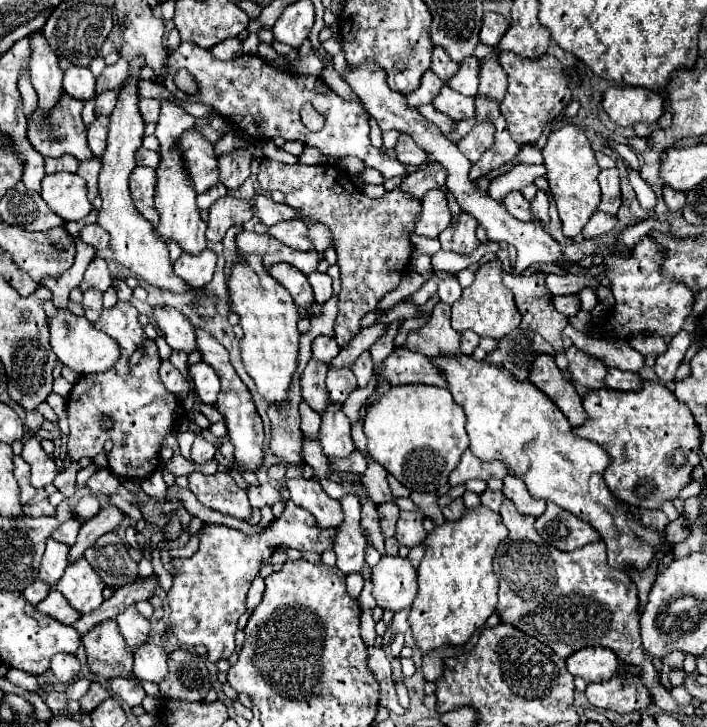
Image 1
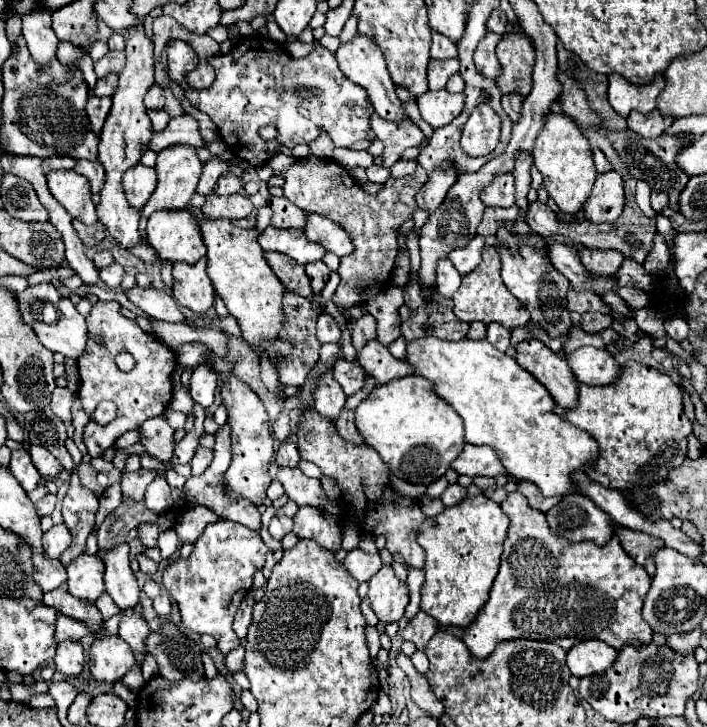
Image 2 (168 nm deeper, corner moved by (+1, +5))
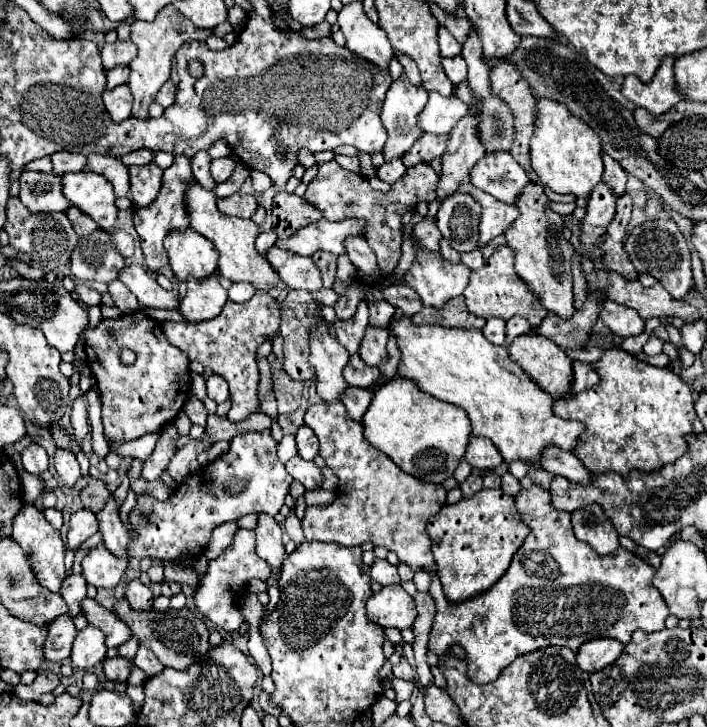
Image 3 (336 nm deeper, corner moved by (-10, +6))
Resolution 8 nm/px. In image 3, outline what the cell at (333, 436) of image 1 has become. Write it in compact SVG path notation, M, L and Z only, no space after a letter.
M316 325L310 333L310 365L316 371L316 391L326 403L344 399L348 383L344 383L342 371L350 359L350 353L328 333L328 325Z

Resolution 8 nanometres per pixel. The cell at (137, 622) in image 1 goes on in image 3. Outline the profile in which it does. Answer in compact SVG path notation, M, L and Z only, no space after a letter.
M112 497L106 501L106 507L96 513L96 517L100 523L100 533L104 535L106 549L116 557L128 557L130 535L118 517L118 505Z

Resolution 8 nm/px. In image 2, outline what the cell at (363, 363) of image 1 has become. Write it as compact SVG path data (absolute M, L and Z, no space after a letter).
M369 312L353 322L351 336L353 336L355 350L361 350L361 346L365 346L365 342L375 338L375 326L377 326L377 322L375 322L375 318Z

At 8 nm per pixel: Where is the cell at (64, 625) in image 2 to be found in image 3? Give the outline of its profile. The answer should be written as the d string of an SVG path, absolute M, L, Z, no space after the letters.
M70 613L52 621L48 639L44 643L46 659L52 663L60 663L60 661L68 659L70 649L72 649L72 641L76 639L76 633L78 633L78 629L74 627L74 617Z

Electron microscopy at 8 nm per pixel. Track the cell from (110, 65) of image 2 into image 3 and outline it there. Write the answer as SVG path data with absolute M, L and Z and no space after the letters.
M116 41L112 45L102 47L102 65L106 71L116 65L128 65L136 57L136 45L132 41Z

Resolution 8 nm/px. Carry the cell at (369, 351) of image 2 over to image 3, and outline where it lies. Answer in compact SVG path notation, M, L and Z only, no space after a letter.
M366 327L364 339L362 339L360 351L358 351L366 365L378 367L378 365L388 357L388 351L386 351L386 339L388 339L388 331L386 331L386 329Z

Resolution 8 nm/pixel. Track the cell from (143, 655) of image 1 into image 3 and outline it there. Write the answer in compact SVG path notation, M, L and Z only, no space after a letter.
M134 579L128 583L126 599L132 605L132 609L140 609L140 611L152 609L152 591L140 579Z

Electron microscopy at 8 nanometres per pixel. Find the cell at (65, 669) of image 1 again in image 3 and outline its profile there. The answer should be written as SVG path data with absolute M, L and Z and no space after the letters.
M92 625L84 627L78 637L74 639L72 647L72 663L80 667L82 671L94 667L106 657L106 645L104 645L104 633Z

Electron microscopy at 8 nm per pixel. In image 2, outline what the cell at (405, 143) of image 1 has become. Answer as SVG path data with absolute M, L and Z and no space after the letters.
M371 114L371 128L375 132L375 136L385 144L383 150L383 168L391 168L403 154L405 148L409 146L419 146L423 142L423 132L409 120L401 120L401 122L389 122L379 118L377 114Z

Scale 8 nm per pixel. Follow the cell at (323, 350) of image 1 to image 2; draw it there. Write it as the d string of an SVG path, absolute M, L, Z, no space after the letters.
M323 310L321 316L319 316L317 338L319 338L321 344L325 344L325 342L339 342L339 338L341 338L341 330L339 330L335 318L327 310Z

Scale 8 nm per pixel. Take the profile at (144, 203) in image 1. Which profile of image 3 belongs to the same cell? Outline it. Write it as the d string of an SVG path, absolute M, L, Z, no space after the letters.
M156 163L130 167L130 199L136 207L146 207L156 199L162 185L162 169Z

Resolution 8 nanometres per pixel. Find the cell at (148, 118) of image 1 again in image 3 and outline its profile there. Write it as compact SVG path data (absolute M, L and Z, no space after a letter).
M166 81L164 87L156 95L156 103L160 103L162 107L170 107L174 103L174 99L176 99L176 87L172 81Z

